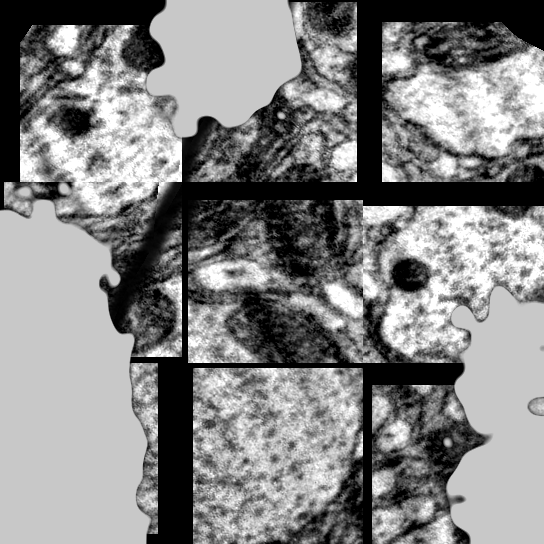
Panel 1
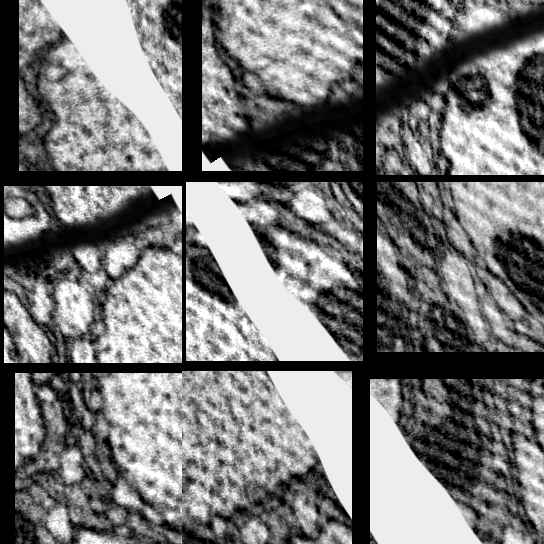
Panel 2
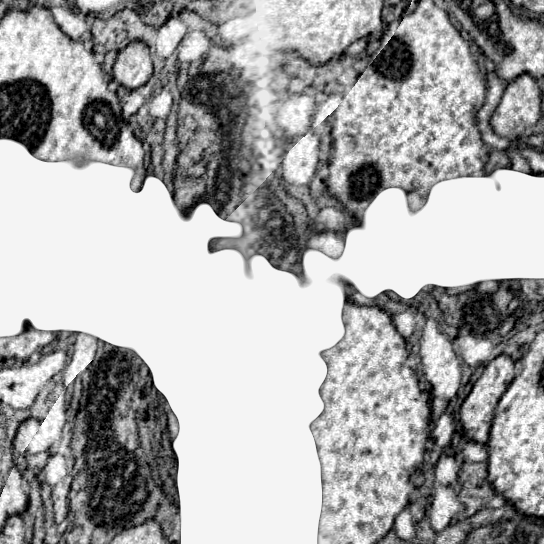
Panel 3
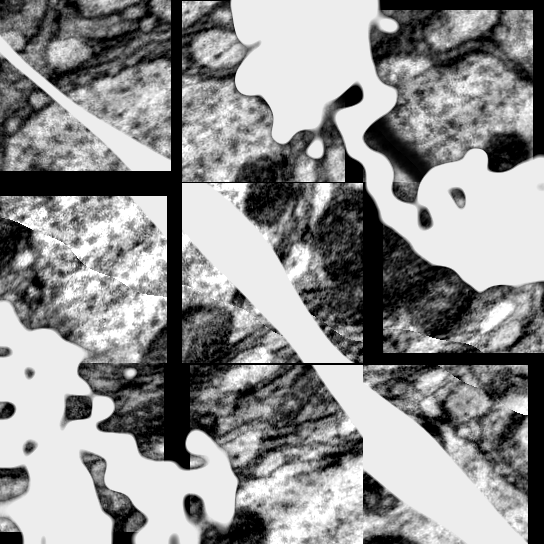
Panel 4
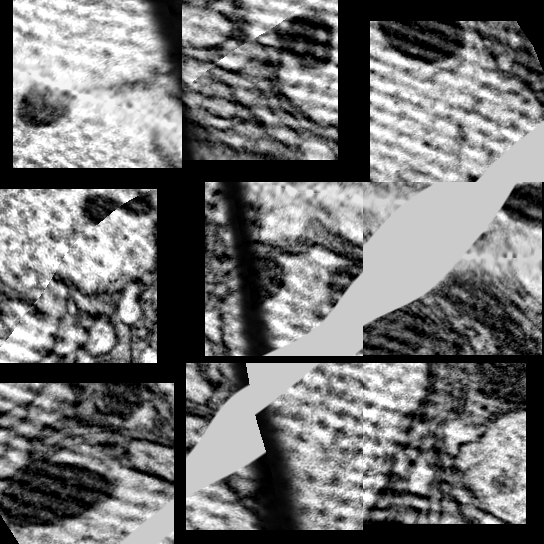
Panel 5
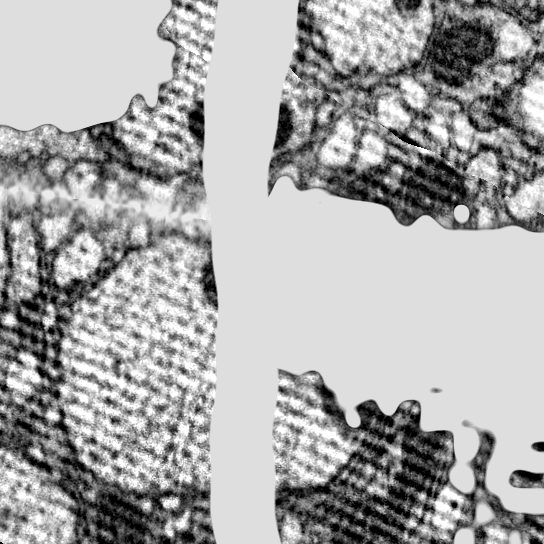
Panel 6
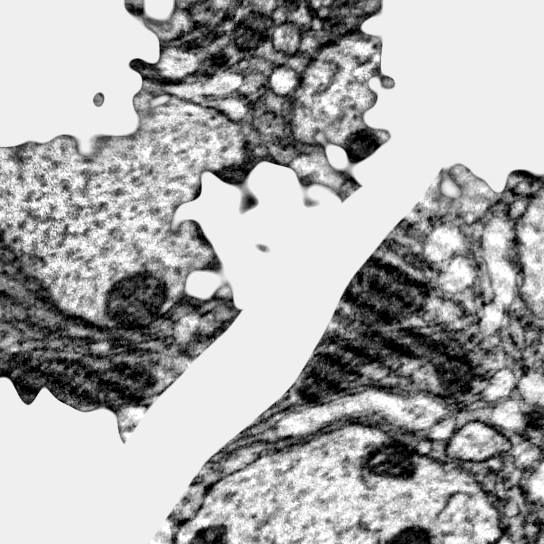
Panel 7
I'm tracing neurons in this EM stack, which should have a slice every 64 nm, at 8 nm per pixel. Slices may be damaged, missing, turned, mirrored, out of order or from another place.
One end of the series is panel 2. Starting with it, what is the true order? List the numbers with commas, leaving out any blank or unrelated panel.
2, 4, 6, 3, 5, 1, 7

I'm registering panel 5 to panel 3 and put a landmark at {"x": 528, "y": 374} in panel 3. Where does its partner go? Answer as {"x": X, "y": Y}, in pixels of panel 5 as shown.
{"x": 115, "y": 470}

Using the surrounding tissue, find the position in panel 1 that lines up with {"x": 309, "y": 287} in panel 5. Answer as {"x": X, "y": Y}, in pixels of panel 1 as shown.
{"x": 200, "y": 330}

